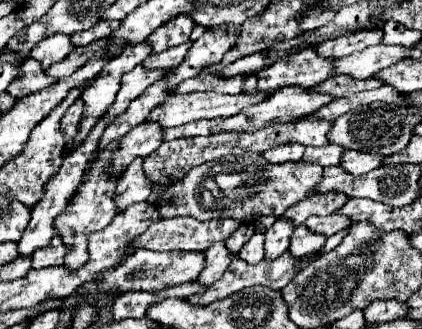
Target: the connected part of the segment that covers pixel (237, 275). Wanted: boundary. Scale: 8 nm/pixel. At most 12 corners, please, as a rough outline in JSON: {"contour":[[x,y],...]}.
{"contour":[[290,251],[256,265],[234,259],[204,295],[208,305],[252,285],[282,289],[322,253],[294,257]]}

